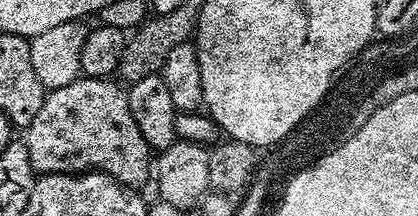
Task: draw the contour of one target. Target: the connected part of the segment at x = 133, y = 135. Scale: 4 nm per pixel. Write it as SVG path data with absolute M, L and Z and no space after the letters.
M80 77L72 85L64 85L55 91L47 91L40 113L24 128L24 141L28 145L28 157L35 172L43 175L80 175L83 171L101 171L121 183L123 187L141 188L141 183L152 175L152 148L144 141L136 117L128 105L127 88L113 78L92 79Z

